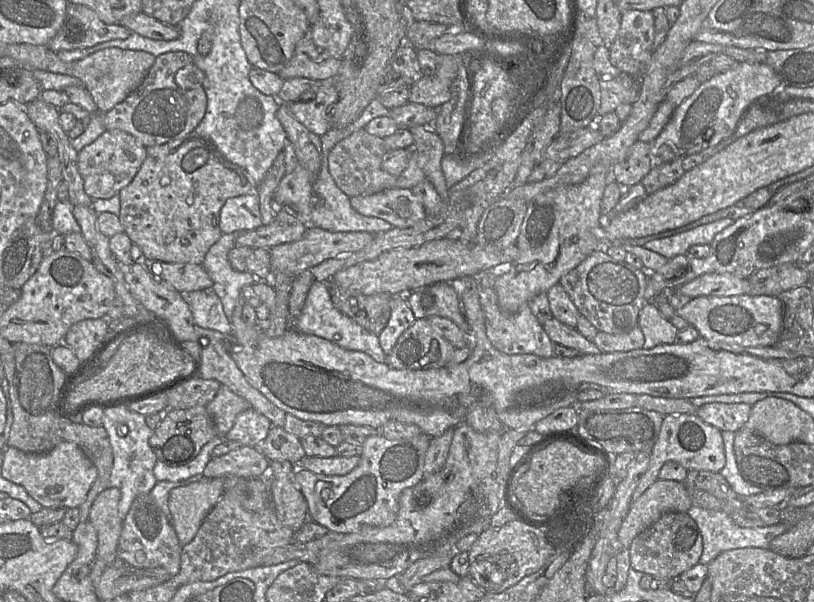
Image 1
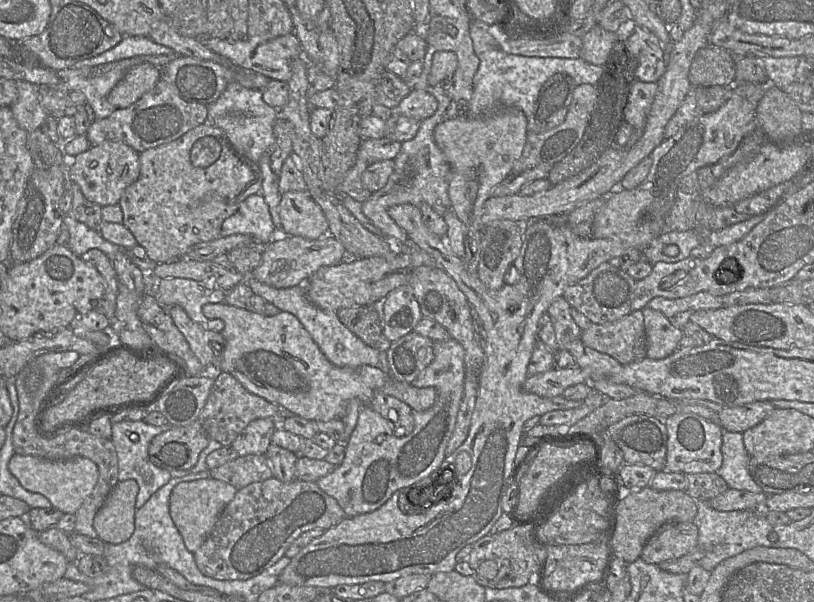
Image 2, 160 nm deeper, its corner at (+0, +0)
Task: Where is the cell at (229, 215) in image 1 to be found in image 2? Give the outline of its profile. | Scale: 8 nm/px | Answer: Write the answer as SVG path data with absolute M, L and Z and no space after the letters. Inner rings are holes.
M261 194L246 198L237 211L223 222L221 236L232 235L247 235L259 246L267 245L276 236L280 236Z

